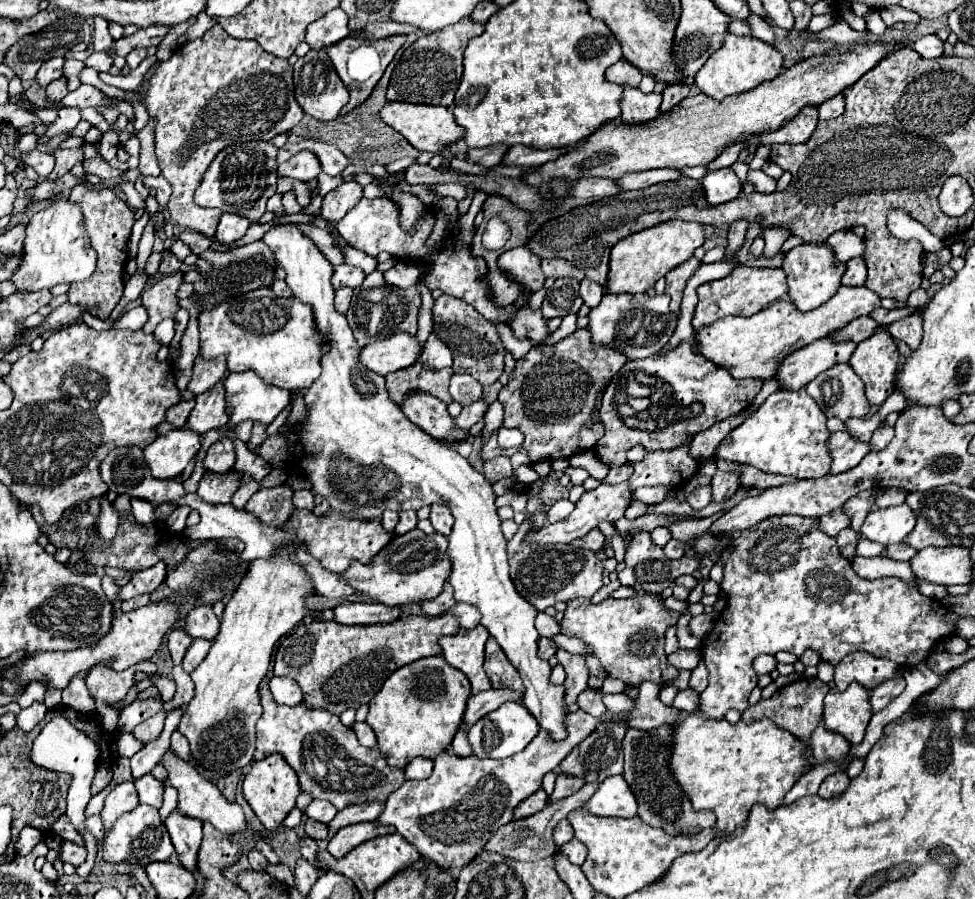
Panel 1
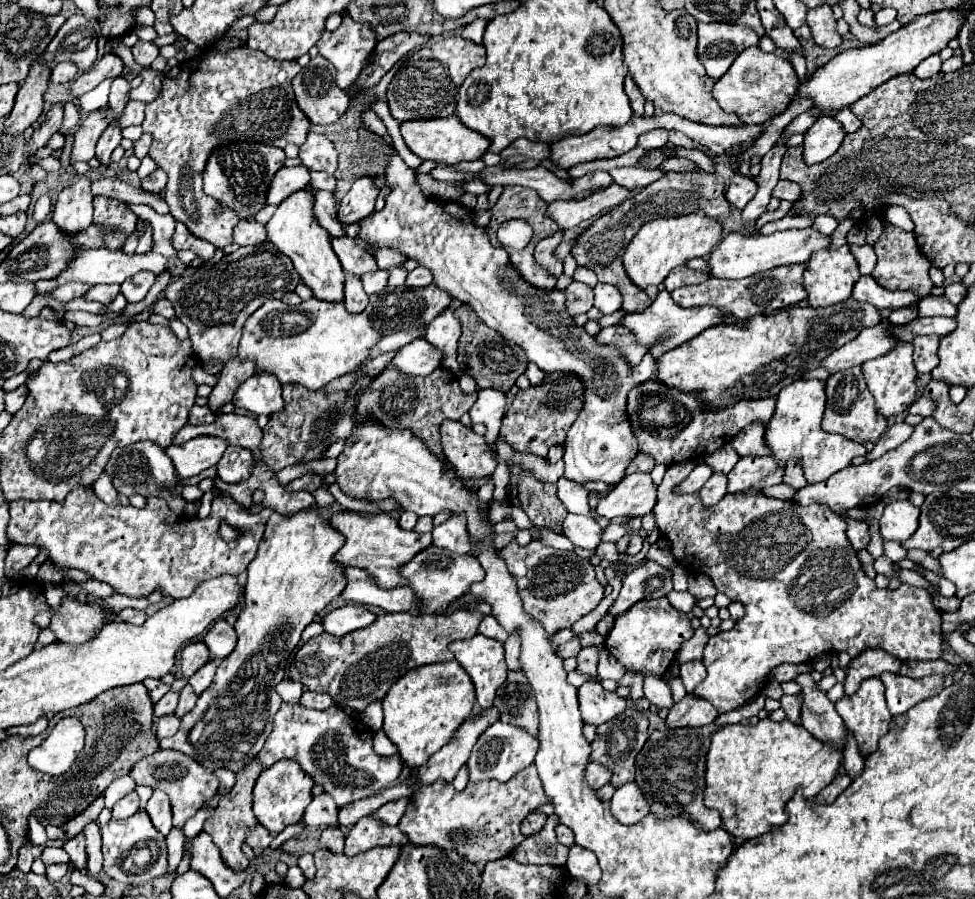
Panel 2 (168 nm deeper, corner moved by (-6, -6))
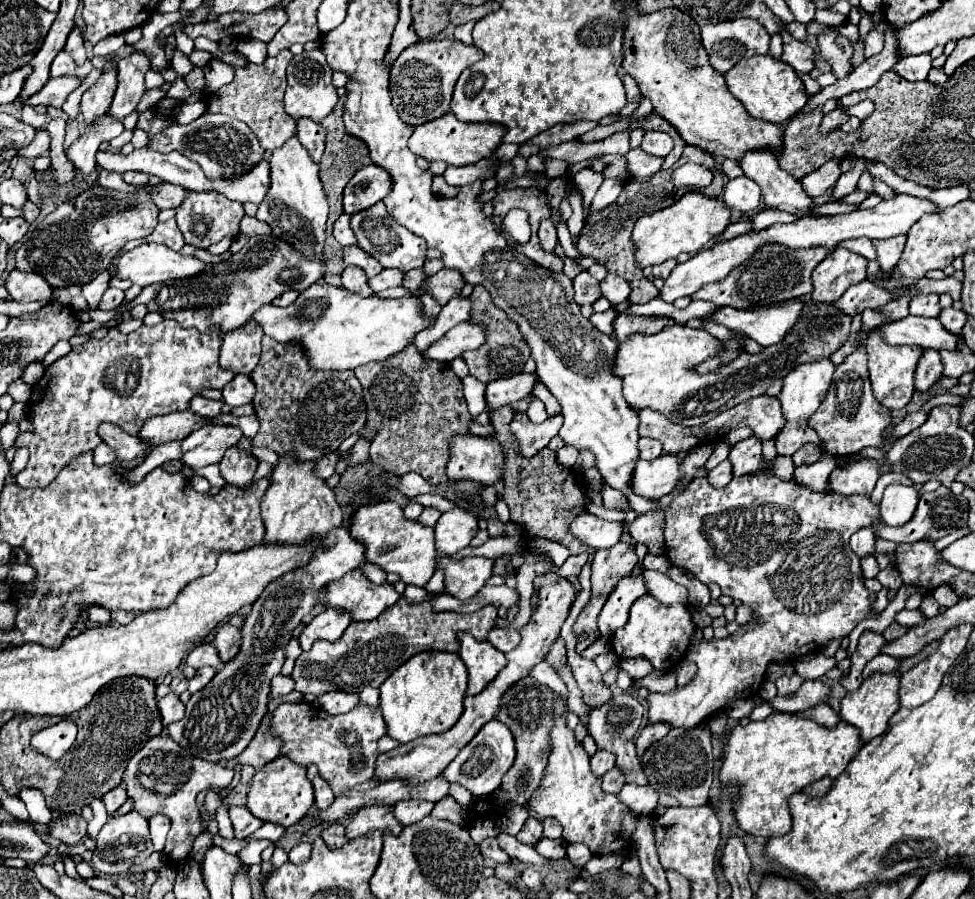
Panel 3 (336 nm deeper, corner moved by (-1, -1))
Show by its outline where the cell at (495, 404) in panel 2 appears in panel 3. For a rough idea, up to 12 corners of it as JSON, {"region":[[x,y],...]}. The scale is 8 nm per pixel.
{"region":[[517,373],[487,385],[487,405],[497,409],[531,395],[535,373]]}

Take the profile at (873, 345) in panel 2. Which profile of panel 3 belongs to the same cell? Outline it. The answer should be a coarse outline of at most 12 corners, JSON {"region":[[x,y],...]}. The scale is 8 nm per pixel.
{"region":[[907,315],[881,325],[889,345],[953,351],[959,337],[939,319]]}

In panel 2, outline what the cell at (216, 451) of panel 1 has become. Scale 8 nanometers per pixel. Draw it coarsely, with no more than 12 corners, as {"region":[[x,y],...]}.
{"region":[[228,446],[216,468],[222,482],[250,476],[252,454]]}

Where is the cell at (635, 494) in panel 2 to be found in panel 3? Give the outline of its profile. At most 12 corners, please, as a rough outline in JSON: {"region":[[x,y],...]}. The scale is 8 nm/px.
{"region":[[681,457],[639,461],[633,491],[659,499],[681,481]]}

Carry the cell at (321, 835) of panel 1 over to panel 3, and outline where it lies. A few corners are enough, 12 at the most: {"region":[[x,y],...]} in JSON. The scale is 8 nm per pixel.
{"region":[[329,823],[321,831],[329,849],[349,841],[343,823]]}

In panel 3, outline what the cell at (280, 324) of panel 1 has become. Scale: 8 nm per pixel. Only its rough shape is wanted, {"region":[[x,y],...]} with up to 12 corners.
{"region":[[311,285],[253,319],[315,369],[385,361],[433,325],[419,295]]}

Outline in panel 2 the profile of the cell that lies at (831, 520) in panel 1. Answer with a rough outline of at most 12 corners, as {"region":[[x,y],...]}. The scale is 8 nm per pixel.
{"region":[[848,518],[846,536],[854,550],[866,548],[868,524]]}

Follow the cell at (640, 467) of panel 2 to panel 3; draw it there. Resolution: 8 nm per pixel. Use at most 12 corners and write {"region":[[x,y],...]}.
{"region":[[639,439],[641,459],[657,459],[661,443]]}

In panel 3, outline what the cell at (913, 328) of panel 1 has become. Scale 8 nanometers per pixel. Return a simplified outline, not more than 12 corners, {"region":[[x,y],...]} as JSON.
{"region":[[925,349],[915,371],[915,389],[931,391],[943,375],[939,353]]}

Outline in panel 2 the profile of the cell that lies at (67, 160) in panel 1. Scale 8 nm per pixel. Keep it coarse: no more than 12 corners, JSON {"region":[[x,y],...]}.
{"region":[[104,110],[88,114],[78,132],[70,162],[90,162],[106,130]]}

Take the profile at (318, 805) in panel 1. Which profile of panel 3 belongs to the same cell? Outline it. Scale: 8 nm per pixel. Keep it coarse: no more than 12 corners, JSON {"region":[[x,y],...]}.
{"region":[[319,775],[311,781],[315,787],[315,805],[327,809],[333,803],[329,783]]}

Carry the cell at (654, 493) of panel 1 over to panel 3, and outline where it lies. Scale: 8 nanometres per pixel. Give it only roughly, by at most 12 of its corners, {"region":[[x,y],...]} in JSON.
{"region":[[723,439],[713,443],[713,453],[705,465],[711,471],[729,457],[731,445]]}

